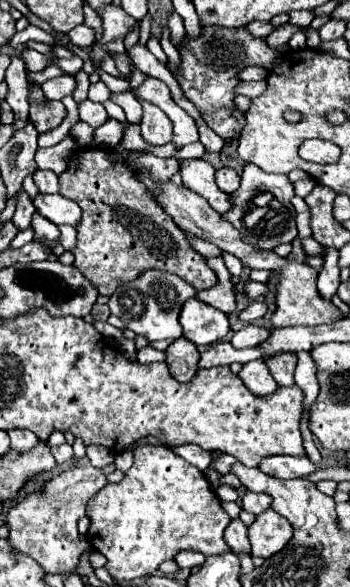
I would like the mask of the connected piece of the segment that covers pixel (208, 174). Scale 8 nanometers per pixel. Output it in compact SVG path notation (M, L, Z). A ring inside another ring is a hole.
M182 159L180 161L180 175L182 175L184 187L188 187L190 191L204 197L214 211L226 213L226 209L230 209L230 201L228 201L230 195L222 193L216 187L214 167L208 161L204 161L204 159Z

